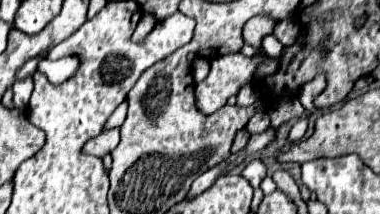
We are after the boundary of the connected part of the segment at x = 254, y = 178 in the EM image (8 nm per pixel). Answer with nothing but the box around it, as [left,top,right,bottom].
[239,159,267,189]

